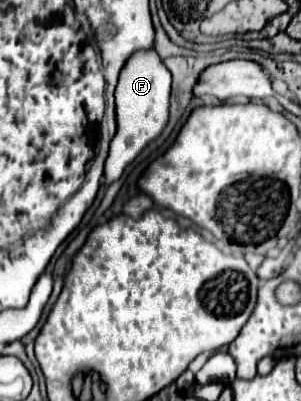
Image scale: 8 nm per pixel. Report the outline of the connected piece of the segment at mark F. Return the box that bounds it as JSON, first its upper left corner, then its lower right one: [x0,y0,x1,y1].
[105,50,171,186]

